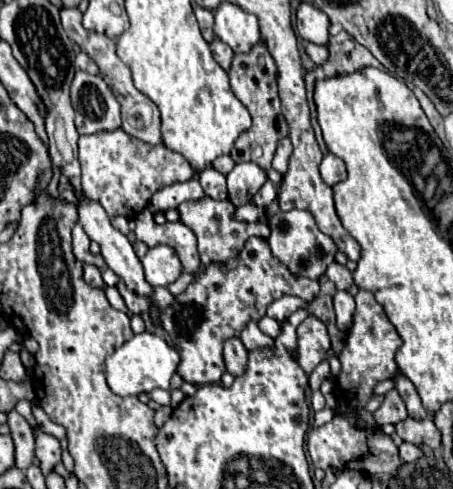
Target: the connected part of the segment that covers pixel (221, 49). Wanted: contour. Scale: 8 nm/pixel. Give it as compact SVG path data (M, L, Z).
M218 38L210 44L210 50L212 50L212 56L216 58L216 62L228 72L230 70L230 64L232 64L232 58L234 58L234 52L230 46L226 46L224 42L220 42Z

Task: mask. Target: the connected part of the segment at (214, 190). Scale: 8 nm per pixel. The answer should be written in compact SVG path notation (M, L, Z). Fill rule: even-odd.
M214 168L204 170L204 172L200 174L200 182L202 182L204 192L206 192L210 198L228 198L226 176L220 174L218 170L214 170Z

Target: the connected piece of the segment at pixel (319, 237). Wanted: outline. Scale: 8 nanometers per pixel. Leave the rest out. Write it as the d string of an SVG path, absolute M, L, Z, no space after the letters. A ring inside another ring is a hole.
M290 210L290 212L278 212L270 220L270 238L268 244L272 248L272 254L296 276L306 276L312 280L318 280L326 268L334 262L336 246L332 238L322 234L314 222L314 216L308 210Z

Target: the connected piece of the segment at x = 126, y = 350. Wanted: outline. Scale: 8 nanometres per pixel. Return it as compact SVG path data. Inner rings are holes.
M150 332L134 334L128 342L124 342L124 346L116 348L114 354L110 354L106 358L108 386L118 396L138 396L142 392L150 392L154 388L168 390L170 378L176 372L178 364L180 364L178 352L170 344L166 344L166 340L162 336L150 334Z

